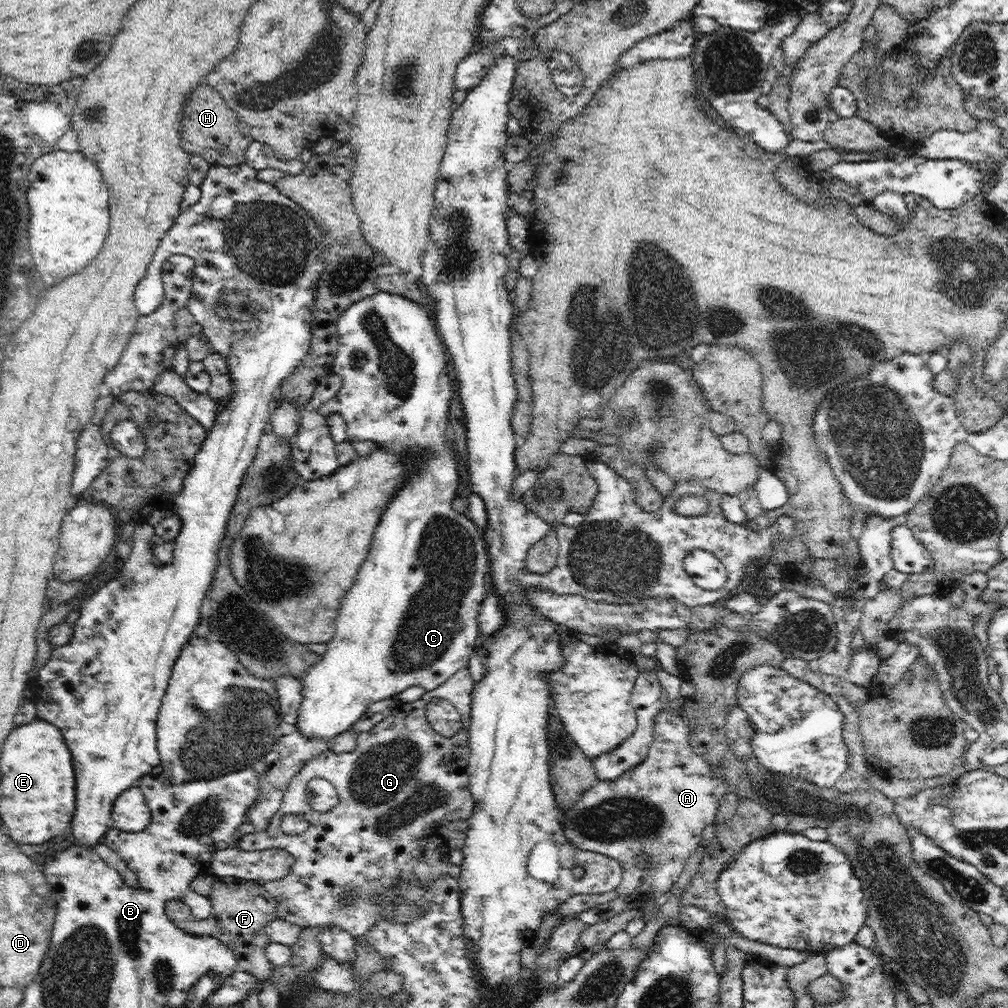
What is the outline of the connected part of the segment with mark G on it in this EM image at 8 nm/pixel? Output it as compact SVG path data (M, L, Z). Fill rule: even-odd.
M468 667L462 668L448 678L446 682L443 682L438 686L438 688L426 691L419 700L408 703L398 702L391 710L390 716L386 717L382 722L378 722L376 726L373 726L372 730L357 734L356 746L353 751L334 753L331 749L326 748L324 752L321 752L318 756L315 756L306 762L299 771L299 774L296 774L296 776L291 779L289 788L283 794L281 808L270 822L268 822L268 828L264 828L264 830L259 830L259 832L254 832L253 834L240 835L238 848L241 850L246 850L248 852L252 850L260 851L270 848L278 848L286 850L292 855L292 857L294 857L294 864L292 864L290 872L288 872L284 878L262 883L262 885L266 887L266 890L278 899L278 908L276 908L278 919L297 924L303 929L309 927L338 926L347 930L354 938L359 938L360 936L363 936L367 930L370 930L371 926L374 926L378 920L382 920L382 918L387 918L387 920L392 922L403 923L412 920L412 916L418 916L418 914L420 914L418 913L420 907L418 907L416 903L410 903L410 901L406 903L405 900L396 900L396 902L391 902L391 904L388 905L388 902L381 902L381 900L379 900L379 898L392 885L397 885L399 883L397 882L398 879L402 878L402 881L418 881L418 883L424 885L424 887L431 887L434 882L442 876L459 878L461 871L460 865L454 865L450 862L450 853L452 850L461 849L462 846L464 846L468 834L469 819L470 816L472 816L472 812L474 812L474 799L472 799L472 793L470 793L470 789L468 789L469 779L467 772L468 759L471 753L471 750L469 749L469 726L471 723L470 712L472 695L470 695L470 692L474 690L474 684L475 682L470 675L470 671L468 671ZM431 698L447 700L458 709L462 718L462 728L458 734L454 734L452 737L444 737L438 734L430 726L429 720L426 718L426 706L428 706L428 702L430 702ZM314 778L325 779L331 783L338 792L340 802L338 802L338 805L334 806L329 812L317 812L308 805L307 785L311 779ZM288 814L302 815L302 818L309 822L308 828L303 834L289 836L288 834L282 833L282 830L280 830L280 819ZM344 894L353 894L352 900L350 900L350 902L345 902L345 900L343 900Z

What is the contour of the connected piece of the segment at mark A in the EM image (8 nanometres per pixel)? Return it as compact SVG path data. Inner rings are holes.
M662 710L656 718L654 718L654 726L652 726L652 734L654 740L652 740L652 745L648 748L648 756L644 758L642 762L638 766L634 766L633 770L630 770L628 773L625 773L621 776L620 779L616 781L602 781L599 782L590 788L590 790L586 790L586 792L580 794L580 798L578 798L578 802L574 804L574 807L570 809L568 812L563 814L564 822L562 822L563 831L565 833L568 841L576 848L580 849L582 852L596 852L602 854L603 856L616 859L620 861L623 870L623 882L618 885L614 890L610 892L603 892L598 896L581 896L580 894L572 894L568 900L564 900L563 904L558 908L558 913L567 919L568 916L573 915L577 916L579 913L584 912L584 910L589 910L594 906L599 906L600 904L605 904L605 902L614 900L618 898L618 896L634 896L634 897L649 897L651 894L658 894L657 896L666 897L669 894L670 888L674 885L674 883L680 878L680 874L684 872L684 868L686 868L686 860L690 858L692 852L694 852L702 842L702 830L706 828L708 825L712 825L715 822L715 817L717 816L717 811L719 808L719 804L721 799L727 793L727 784L724 781L720 781L720 779L716 779L714 776L714 772L711 770L710 765L706 760L704 760L700 755L696 755L694 751L692 751L692 747L690 747L689 743L689 726L684 718L680 718L679 715L672 714L669 710ZM639 854L644 854L649 856L649 863L651 863L651 869L640 869L636 865L634 858Z

